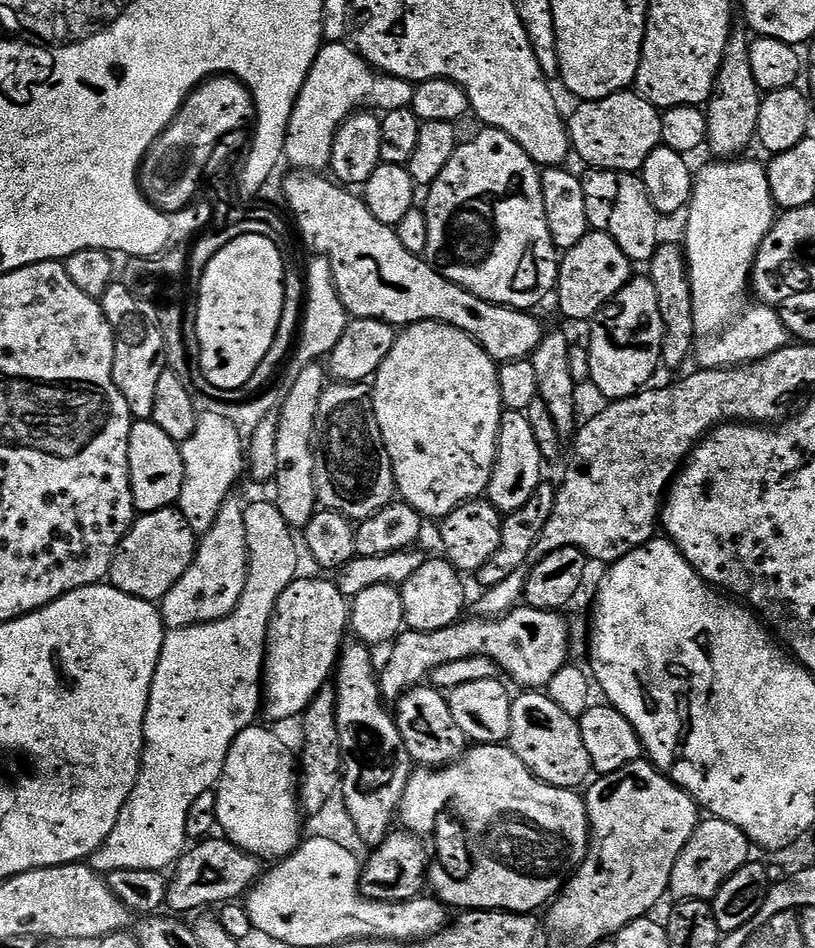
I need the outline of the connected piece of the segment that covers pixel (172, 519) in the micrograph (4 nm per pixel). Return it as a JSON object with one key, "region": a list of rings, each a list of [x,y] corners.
{"region":[[[179,507],[137,515],[116,547],[107,579],[112,587],[134,598],[159,602],[184,574],[197,552],[198,533],[186,522]]]}

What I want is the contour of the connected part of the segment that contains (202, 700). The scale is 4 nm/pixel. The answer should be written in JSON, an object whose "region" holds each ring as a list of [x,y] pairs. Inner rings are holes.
{"region":[[[256,500],[252,505],[249,503],[245,507],[244,514],[246,542],[248,543],[248,577],[246,578],[245,590],[242,591],[242,596],[239,598],[238,604],[234,606],[233,612],[218,621],[208,621],[205,624],[190,625],[182,629],[168,630],[164,633],[162,654],[158,658],[158,666],[154,670],[154,682],[150,686],[150,702],[144,719],[144,753],[140,759],[138,782],[134,786],[126,806],[122,806],[122,814],[118,814],[118,822],[114,822],[114,830],[110,830],[106,842],[102,842],[99,850],[92,853],[90,857],[91,868],[99,874],[107,874],[114,870],[154,870],[155,872],[164,872],[171,869],[176,861],[184,855],[186,845],[190,840],[186,832],[186,820],[187,815],[190,814],[190,808],[202,794],[215,789],[222,770],[226,766],[226,754],[230,754],[230,746],[234,746],[234,738],[238,738],[238,734],[242,734],[242,730],[253,727],[257,723],[256,715],[258,717],[261,715],[262,673],[264,670],[264,650],[268,641],[268,627],[272,621],[274,610],[278,606],[278,598],[282,598],[282,590],[286,590],[286,586],[290,586],[292,581],[297,579],[299,572],[296,571],[300,568],[301,549],[298,547],[297,537],[296,540],[292,537],[294,529],[287,524],[286,518],[279,513],[275,503],[268,501],[267,504],[264,500]]]}

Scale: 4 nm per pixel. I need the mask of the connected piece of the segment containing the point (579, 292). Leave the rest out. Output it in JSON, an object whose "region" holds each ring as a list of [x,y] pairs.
{"region":[[[595,230],[589,231],[588,236],[582,238],[582,242],[578,242],[578,246],[569,248],[563,253],[560,261],[558,296],[560,292],[561,314],[568,320],[591,321],[609,302],[611,302],[612,299],[615,298],[618,294],[618,290],[622,290],[622,286],[628,284],[628,281],[632,279],[633,275],[633,261],[628,260],[626,254],[622,254],[618,242],[614,242],[614,238],[610,238],[605,232],[598,232]]]}

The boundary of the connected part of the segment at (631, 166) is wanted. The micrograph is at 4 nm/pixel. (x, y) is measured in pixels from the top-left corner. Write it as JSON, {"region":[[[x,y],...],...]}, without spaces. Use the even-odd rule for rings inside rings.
{"region":[[[635,90],[615,92],[601,100],[586,100],[575,105],[576,113],[567,117],[571,147],[592,170],[639,173],[646,158],[661,147],[662,115],[649,100]]]}

